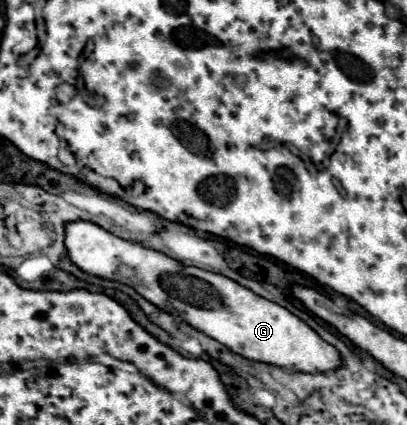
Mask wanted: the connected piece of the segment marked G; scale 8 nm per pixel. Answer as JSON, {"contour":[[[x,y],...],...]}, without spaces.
{"contour":[[[90,221],[66,225],[66,249],[72,263],[76,263],[82,271],[134,287],[144,299],[162,311],[176,311],[188,325],[216,339],[232,353],[300,373],[328,373],[340,367],[340,353],[336,347],[324,343],[324,339],[316,335],[308,323],[278,303],[252,293],[224,275],[182,265],[180,261],[154,249],[146,249],[140,243],[110,235]]]}

